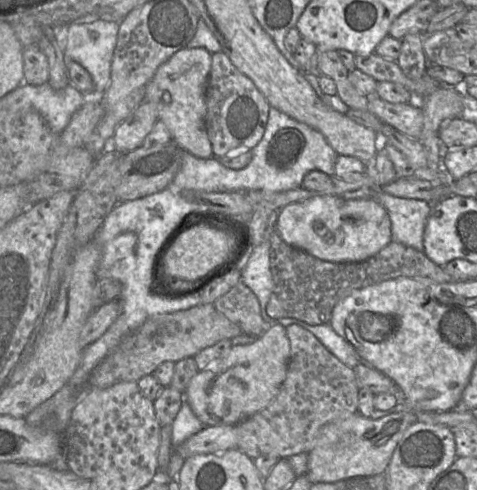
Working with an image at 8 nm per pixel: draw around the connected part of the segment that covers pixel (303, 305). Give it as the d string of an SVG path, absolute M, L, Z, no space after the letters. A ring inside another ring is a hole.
M274 230L270 236L270 270L274 290L267 304L271 318L295 318L310 325L329 324L336 304L352 291L399 277L427 278L437 283L454 280L443 267L431 261L423 251L391 242L377 254L358 263L323 261L285 243Z

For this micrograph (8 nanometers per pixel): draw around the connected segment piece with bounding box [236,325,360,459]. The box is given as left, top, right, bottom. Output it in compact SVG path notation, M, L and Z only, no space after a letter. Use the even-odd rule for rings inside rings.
M290 325L286 334L290 342L290 359L279 394L266 408L236 424L237 448L251 459L262 455L281 459L309 453L324 425L358 412L360 389L353 369L343 364L304 328Z

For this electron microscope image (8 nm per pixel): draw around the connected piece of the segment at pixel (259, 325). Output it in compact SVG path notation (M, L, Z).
M242 281L219 297L213 306L249 336L259 337L271 327L261 316L258 298Z

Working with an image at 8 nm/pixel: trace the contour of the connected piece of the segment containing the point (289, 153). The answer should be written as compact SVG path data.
M281 129L278 131L267 148L268 161L280 168L289 166L301 152L303 135L296 129Z

